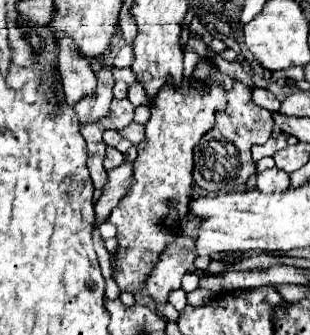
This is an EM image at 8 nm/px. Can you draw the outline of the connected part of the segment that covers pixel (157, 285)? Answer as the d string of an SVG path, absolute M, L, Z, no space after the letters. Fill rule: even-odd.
M175 239L173 245L169 245L161 257L159 257L159 263L155 265L155 269L151 271L149 279L147 279L147 289L149 289L149 295L155 299L155 301L161 301L165 303L167 297L169 297L169 291L171 289L179 289L181 287L181 277L187 273L187 271L193 271L197 273L193 261L195 261L195 255L185 255L181 253L183 251L183 243L185 239Z

